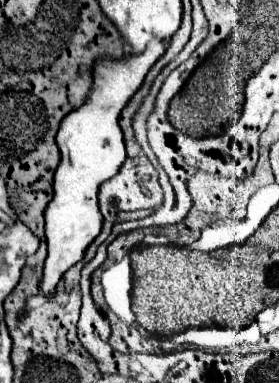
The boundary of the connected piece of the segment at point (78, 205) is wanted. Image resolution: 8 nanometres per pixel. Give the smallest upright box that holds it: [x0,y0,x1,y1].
[40,40,166,298]

